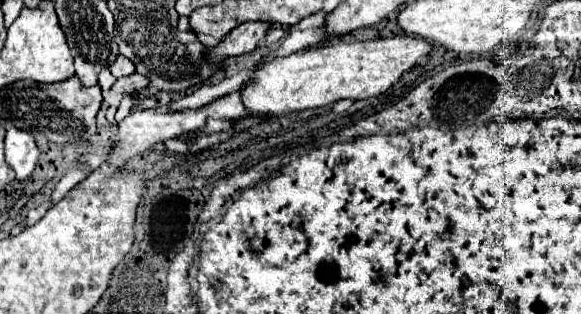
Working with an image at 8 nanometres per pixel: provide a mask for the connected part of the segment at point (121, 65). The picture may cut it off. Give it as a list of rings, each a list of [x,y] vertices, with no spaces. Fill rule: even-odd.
[[[118,55],[116,57],[116,63],[110,67],[110,73],[114,77],[124,77],[124,75],[130,75],[134,73],[134,63],[130,59],[126,59],[124,55]]]

